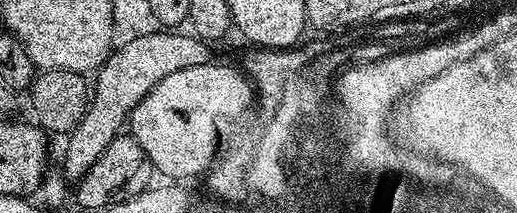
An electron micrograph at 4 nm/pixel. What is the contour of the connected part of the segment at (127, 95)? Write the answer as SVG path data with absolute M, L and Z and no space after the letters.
M160 32L124 42L99 68L87 112L81 124L66 139L61 172L68 183L77 184L83 178L97 162L97 156L101 156L114 138L120 137L122 130L119 129L128 125L131 110L137 108L137 104L141 104L165 76L173 76L173 72L181 72L181 68L212 65L212 47L208 43L190 32L179 33L183 32Z

